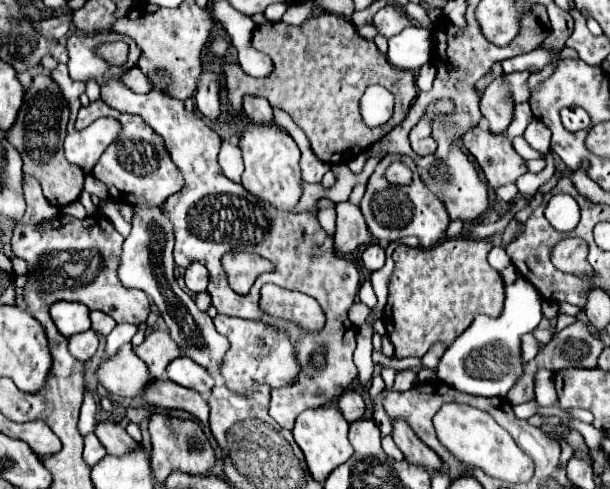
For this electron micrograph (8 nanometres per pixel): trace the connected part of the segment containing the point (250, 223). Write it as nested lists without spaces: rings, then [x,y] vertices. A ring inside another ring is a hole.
[[[74,33],[68,37],[68,71],[70,77],[76,81],[90,81],[94,79],[100,85],[102,101],[110,105],[112,109],[118,109],[120,113],[132,113],[140,115],[158,135],[164,137],[166,149],[172,157],[172,161],[178,165],[178,169],[184,173],[184,189],[176,195],[171,195],[162,205],[162,209],[168,213],[170,221],[174,223],[174,263],[178,267],[188,267],[192,261],[200,261],[210,271],[210,285],[208,293],[212,297],[212,305],[222,315],[230,317],[242,317],[252,321],[262,321],[272,327],[280,327],[288,333],[288,337],[294,343],[294,355],[302,367],[298,381],[272,389],[270,399],[270,417],[274,417],[280,427],[292,429],[296,417],[306,409],[322,407],[328,401],[334,401],[344,393],[344,389],[356,379],[358,371],[352,361],[352,353],[356,349],[356,327],[348,319],[348,309],[354,303],[358,295],[358,287],[362,279],[361,273],[354,267],[354,263],[346,259],[336,259],[332,253],[332,239],[328,233],[320,227],[318,219],[306,213],[284,213],[276,207],[258,201],[254,195],[250,195],[242,185],[226,179],[218,165],[218,151],[220,151],[220,137],[218,133],[208,127],[206,119],[200,117],[194,111],[186,111],[184,103],[180,99],[174,99],[162,91],[150,91],[148,95],[138,95],[132,89],[128,89],[120,77],[127,70],[137,64],[142,55],[141,49],[136,47],[134,40],[116,33],[96,33],[96,35],[82,35]],[[106,41],[122,41],[129,46],[128,61],[124,67],[115,67],[115,71],[108,69],[106,63],[92,53],[92,49]],[[228,251],[248,251],[258,253],[260,257],[268,259],[274,265],[272,273],[264,273],[248,295],[240,295],[236,299],[236,293],[230,289],[224,269],[220,265],[220,257]],[[264,283],[274,283],[284,289],[296,289],[300,293],[306,293],[314,297],[324,315],[326,315],[326,327],[320,333],[308,335],[294,323],[286,323],[274,317],[268,317],[260,311],[260,289]],[[326,345],[326,367],[316,371],[310,365],[310,355],[318,347]]]

